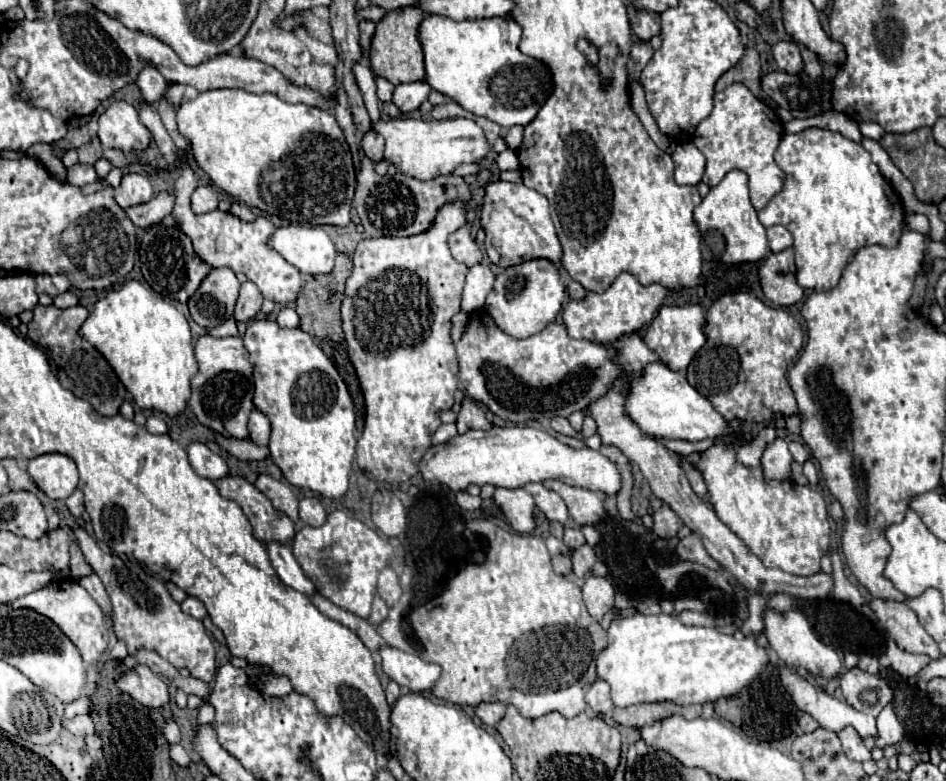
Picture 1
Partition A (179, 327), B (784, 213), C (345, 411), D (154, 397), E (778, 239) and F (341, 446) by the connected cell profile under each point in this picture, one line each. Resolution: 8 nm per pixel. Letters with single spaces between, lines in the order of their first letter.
A D
B
C F
E

